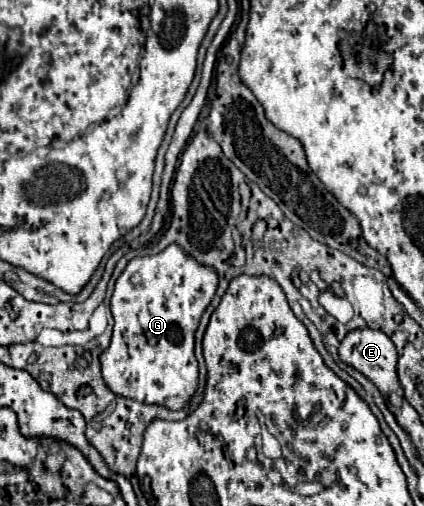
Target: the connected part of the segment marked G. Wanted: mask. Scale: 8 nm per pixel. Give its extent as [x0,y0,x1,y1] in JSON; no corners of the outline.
[100,245,218,411]

